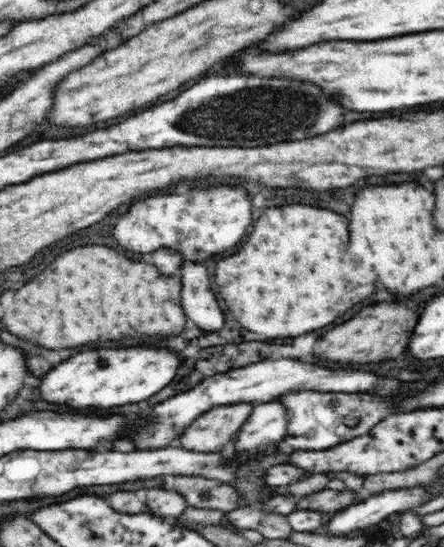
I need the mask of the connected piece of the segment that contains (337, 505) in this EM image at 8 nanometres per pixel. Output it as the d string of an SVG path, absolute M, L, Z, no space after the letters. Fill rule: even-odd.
M323 490L311 493L310 495L298 499L299 509L311 509L322 512L338 512L347 508L351 504L355 504L355 495L350 490L333 491Z

